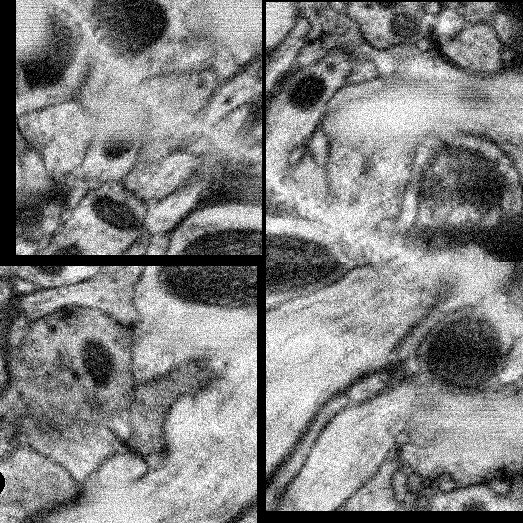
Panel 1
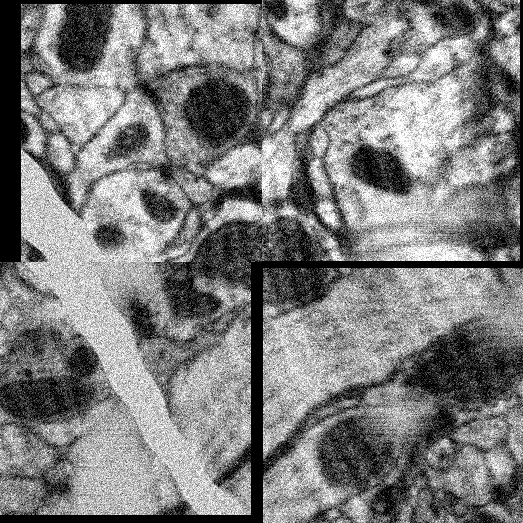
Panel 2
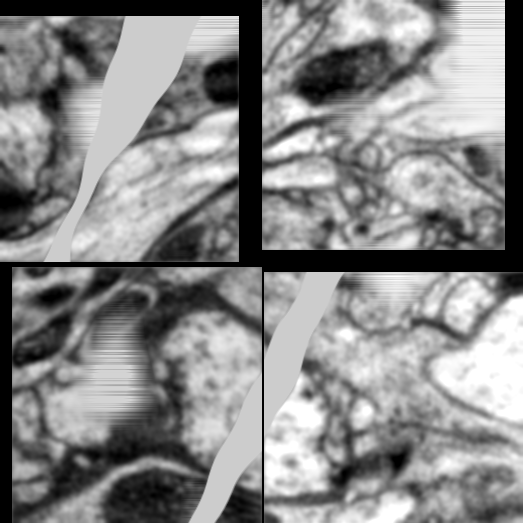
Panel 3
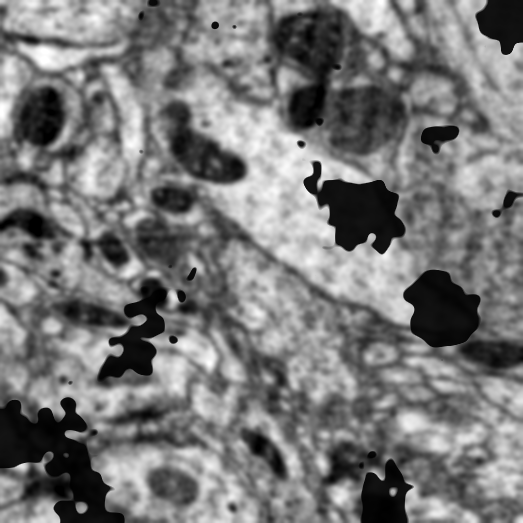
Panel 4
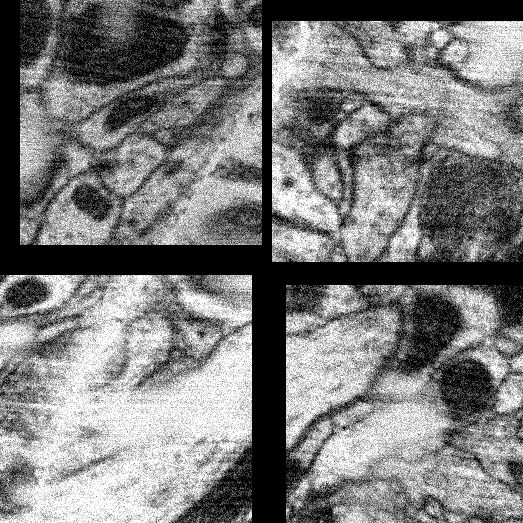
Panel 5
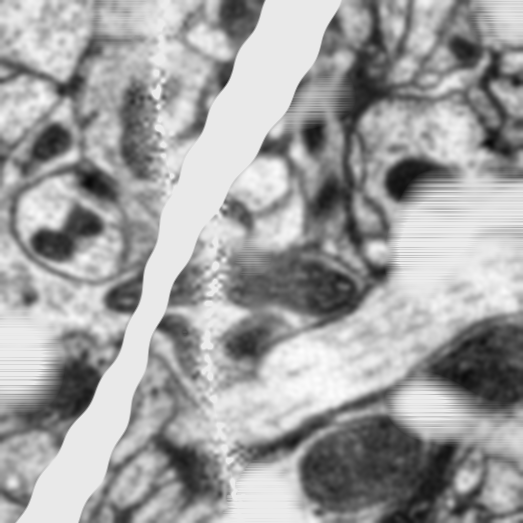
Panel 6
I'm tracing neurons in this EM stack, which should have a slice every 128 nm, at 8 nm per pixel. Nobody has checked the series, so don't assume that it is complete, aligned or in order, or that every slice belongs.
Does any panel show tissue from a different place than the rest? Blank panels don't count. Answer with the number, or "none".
4

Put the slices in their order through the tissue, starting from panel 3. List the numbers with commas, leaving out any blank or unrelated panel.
3, 5, 1, 2, 6

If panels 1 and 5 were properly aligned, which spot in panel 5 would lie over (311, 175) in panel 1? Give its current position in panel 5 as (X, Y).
(335, 187)

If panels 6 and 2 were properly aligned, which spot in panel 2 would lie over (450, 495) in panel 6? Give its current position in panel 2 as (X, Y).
(428, 477)

